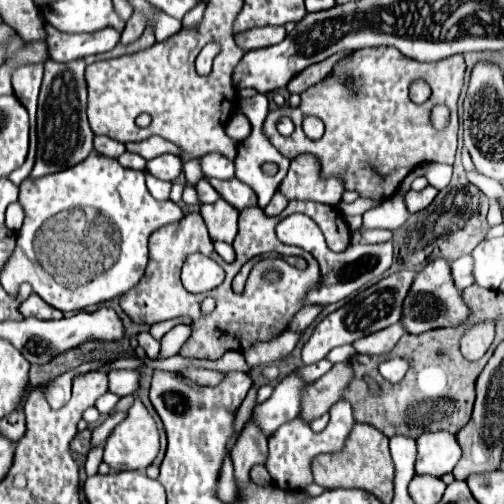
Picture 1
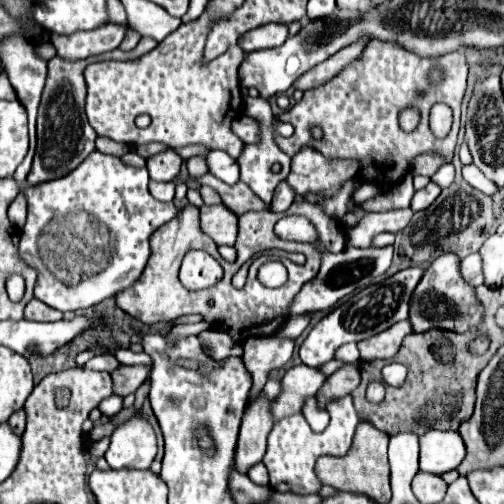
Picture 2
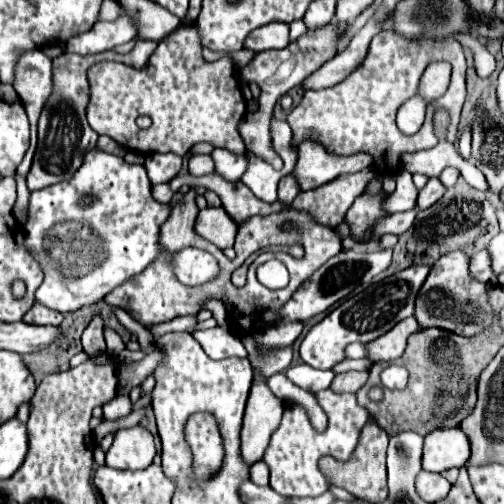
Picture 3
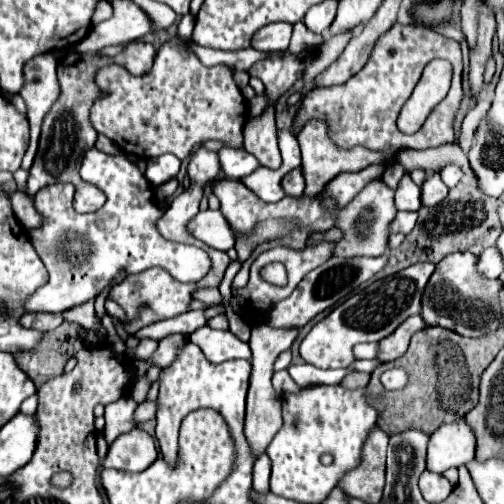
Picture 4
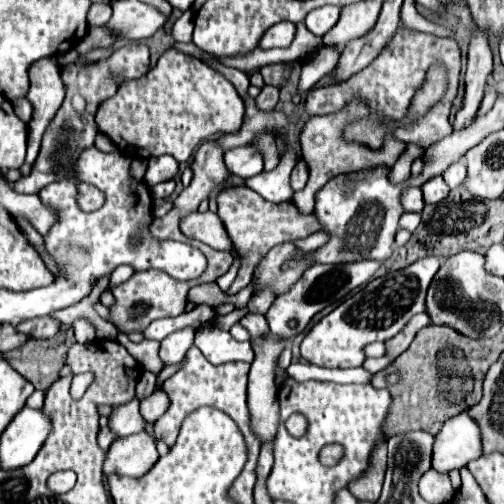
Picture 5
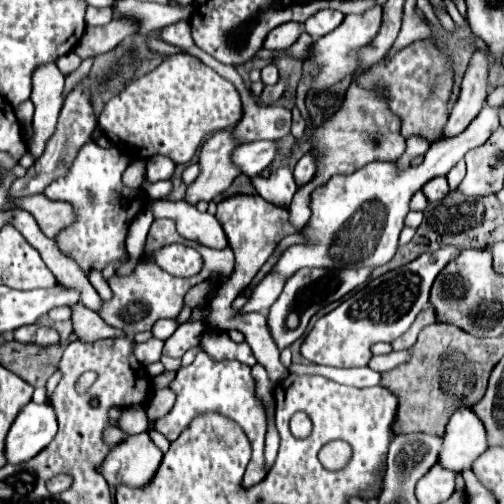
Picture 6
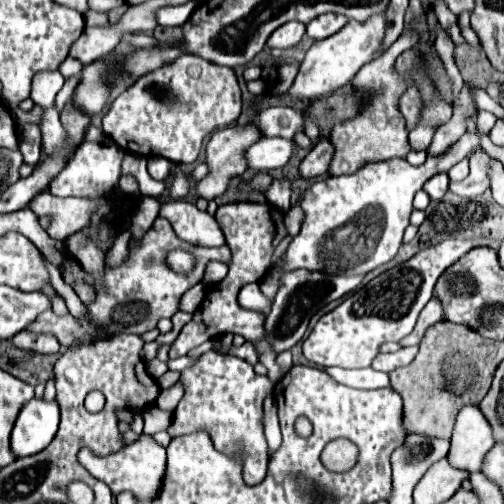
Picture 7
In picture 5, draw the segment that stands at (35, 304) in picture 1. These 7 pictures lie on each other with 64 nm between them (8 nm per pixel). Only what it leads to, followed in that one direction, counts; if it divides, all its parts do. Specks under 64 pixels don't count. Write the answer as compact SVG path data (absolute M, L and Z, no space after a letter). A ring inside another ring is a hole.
M34 318L34 320L24 320L16 326L16 330L20 330L22 334L30 336L30 338L52 338L58 332L58 322L52 318Z

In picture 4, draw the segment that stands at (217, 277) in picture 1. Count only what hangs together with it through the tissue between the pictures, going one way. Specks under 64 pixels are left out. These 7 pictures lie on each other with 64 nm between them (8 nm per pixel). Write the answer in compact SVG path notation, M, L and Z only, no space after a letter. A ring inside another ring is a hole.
M90 148L82 160L80 176L106 194L106 204L92 214L80 214L74 210L72 184L52 184L34 196L36 210L44 216L44 224L38 230L30 230L30 242L44 260L50 280L24 302L24 312L58 314L78 306L98 296L124 268L128 274L138 274L152 266L160 266L178 282L198 282L206 276L210 270L210 258L204 250L170 242L160 236L156 230L156 220L162 216L162 212L158 208L154 190L144 174L126 156L110 156ZM68 236L84 236L84 248L88 248L88 256L84 256L80 264L72 264Z

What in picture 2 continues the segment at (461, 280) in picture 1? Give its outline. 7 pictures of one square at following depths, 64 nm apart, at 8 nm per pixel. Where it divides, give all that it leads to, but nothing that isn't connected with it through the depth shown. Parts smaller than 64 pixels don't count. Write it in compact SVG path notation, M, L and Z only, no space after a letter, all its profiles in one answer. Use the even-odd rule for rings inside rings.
M470 254L462 260L462 276L466 282L474 284L474 286L480 286L484 284L484 274L482 274L482 264L480 264L480 254Z

